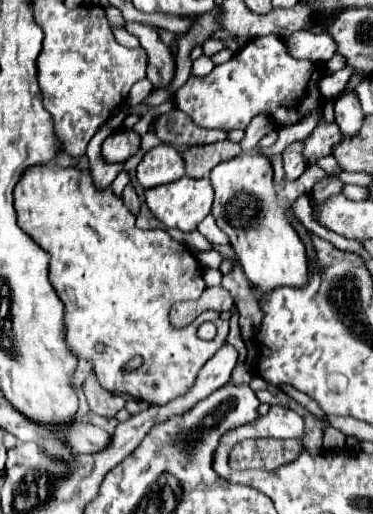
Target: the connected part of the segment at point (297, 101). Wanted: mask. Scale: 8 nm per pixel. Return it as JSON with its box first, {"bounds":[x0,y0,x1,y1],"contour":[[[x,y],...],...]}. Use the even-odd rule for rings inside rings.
{"bounds":[175,34,341,166],"contour":[[[267,34],[247,40],[247,44],[233,54],[233,58],[221,66],[215,66],[207,76],[191,76],[175,94],[179,110],[189,114],[195,124],[203,128],[235,130],[245,126],[257,116],[267,114],[279,128],[303,122],[317,112],[319,122],[313,132],[303,140],[305,166],[317,164],[319,158],[331,156],[333,148],[341,142],[341,134],[335,122],[327,122],[321,110],[323,96],[319,82],[323,76],[323,64],[311,60],[297,60],[287,52],[285,40],[279,34]],[[297,112],[297,114],[281,114]]]}

